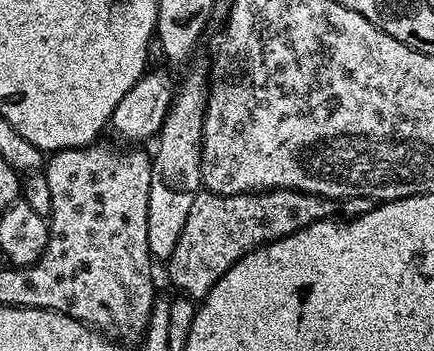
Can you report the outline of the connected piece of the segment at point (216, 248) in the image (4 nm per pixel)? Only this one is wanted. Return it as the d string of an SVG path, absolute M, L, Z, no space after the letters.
M262 190L254 194L200 192L187 213L177 247L166 261L168 278L183 297L202 300L218 280L242 256L257 246L276 242L337 212L337 199L307 194L301 190Z

